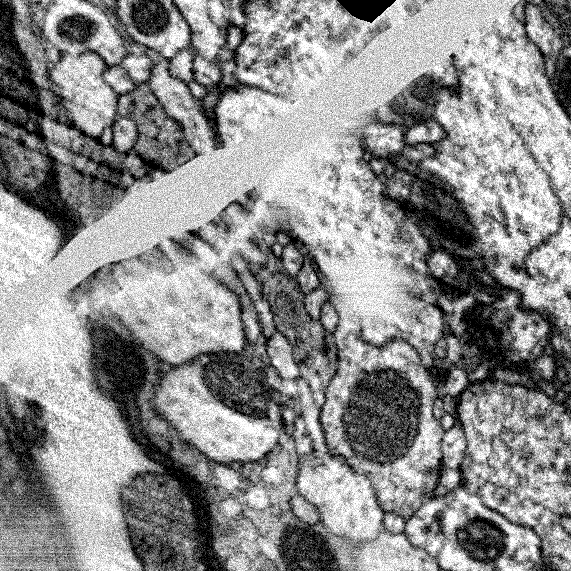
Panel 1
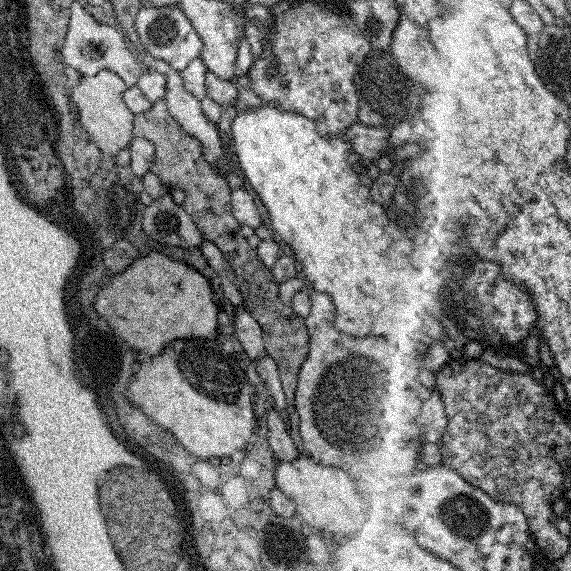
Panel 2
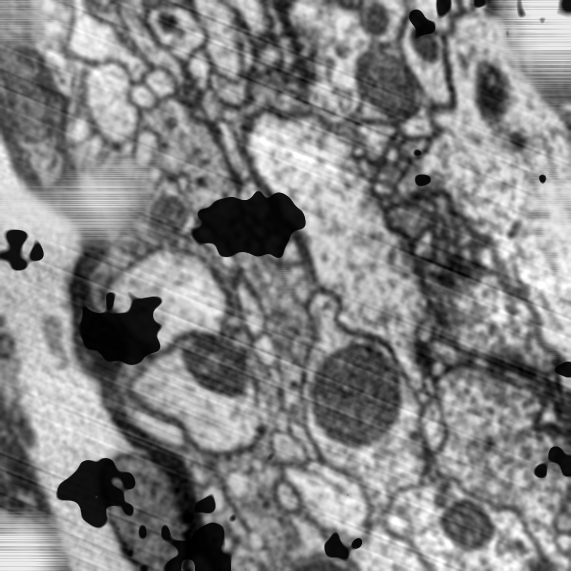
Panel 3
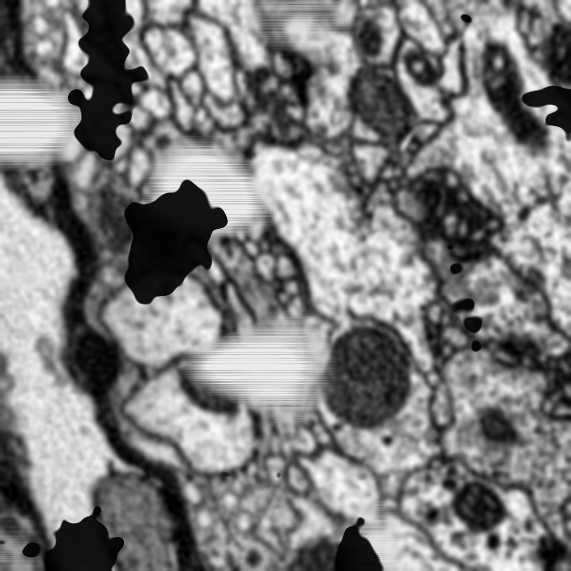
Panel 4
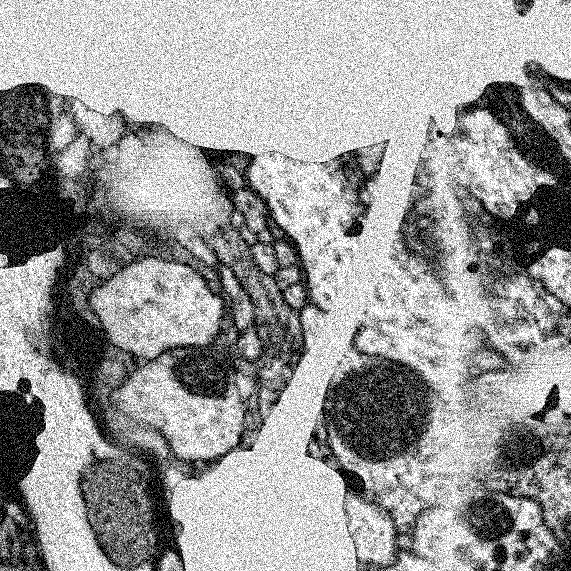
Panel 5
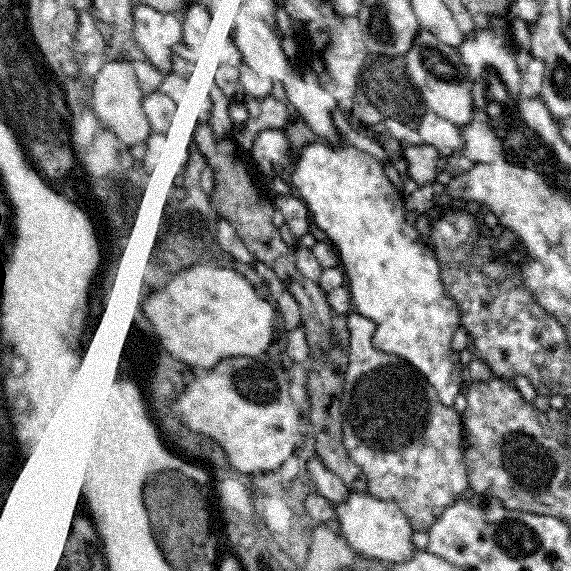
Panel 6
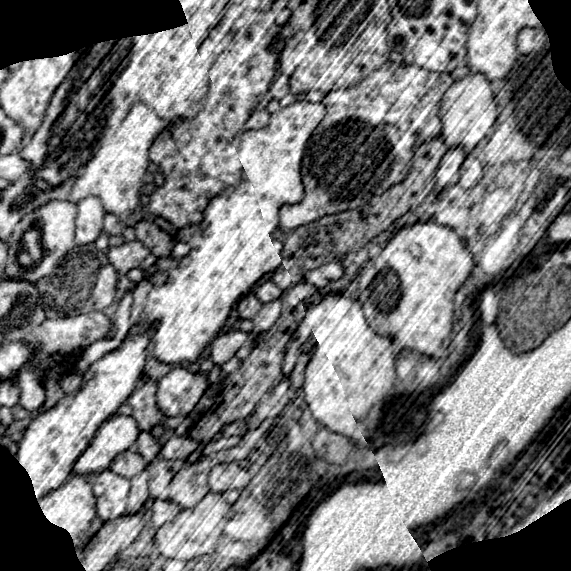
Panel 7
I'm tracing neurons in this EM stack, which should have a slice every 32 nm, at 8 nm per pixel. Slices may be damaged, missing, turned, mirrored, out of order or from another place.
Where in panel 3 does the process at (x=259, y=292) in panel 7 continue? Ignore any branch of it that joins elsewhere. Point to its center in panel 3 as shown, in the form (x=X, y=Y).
(x=293, y=276)

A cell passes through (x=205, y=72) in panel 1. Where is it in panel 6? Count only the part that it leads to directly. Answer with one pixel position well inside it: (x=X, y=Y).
(x=264, y=113)

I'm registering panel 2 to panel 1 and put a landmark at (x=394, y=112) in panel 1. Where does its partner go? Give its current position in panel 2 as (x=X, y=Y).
(x=374, y=109)

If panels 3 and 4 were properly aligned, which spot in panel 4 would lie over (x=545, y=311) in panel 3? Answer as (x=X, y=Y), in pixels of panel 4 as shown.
(x=553, y=293)

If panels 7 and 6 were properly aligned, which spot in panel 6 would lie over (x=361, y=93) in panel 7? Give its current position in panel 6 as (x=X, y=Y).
(x=446, y=447)

